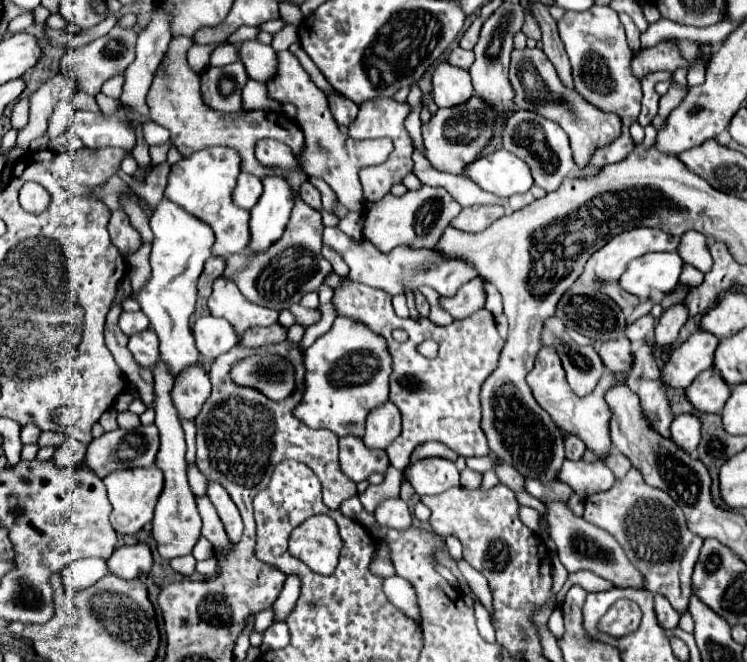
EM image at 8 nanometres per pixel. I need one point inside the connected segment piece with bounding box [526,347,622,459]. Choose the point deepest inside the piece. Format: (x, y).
(587, 417)

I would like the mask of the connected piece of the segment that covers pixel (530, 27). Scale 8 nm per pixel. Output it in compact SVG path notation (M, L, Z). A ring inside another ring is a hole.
M524 9L524 11L526 11L526 19L524 19L524 27L522 27L522 31L524 31L528 37L532 37L532 39L540 41L540 37L542 37L542 31L540 31L540 25L538 25L538 21L534 19L534 15L532 15L528 9Z

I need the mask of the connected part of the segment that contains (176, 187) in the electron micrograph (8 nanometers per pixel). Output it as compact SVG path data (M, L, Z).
M208 147L174 163L168 177L166 197L214 229L214 255L220 257L242 253L250 241L250 211L240 209L232 203L232 191L240 175L240 163L242 157L238 155L238 151L230 147Z

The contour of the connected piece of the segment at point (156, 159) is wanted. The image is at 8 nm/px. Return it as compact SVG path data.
M166 141L164 145L158 145L158 147L150 147L150 157L152 157L152 165L158 165L162 161L166 161L166 153L168 149L172 147L170 141Z

